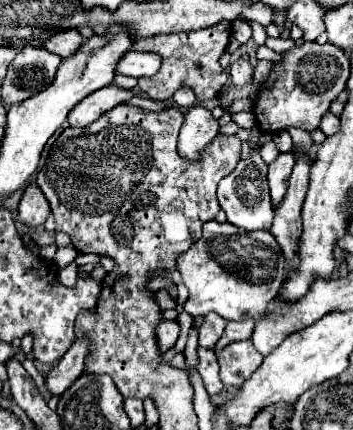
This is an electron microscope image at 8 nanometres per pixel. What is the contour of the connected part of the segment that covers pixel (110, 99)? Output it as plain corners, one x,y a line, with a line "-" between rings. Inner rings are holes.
117,85
101,87
101,91
93,91
93,95
89,95
89,99
83,99
81,103
77,103
77,107
73,107
73,111
69,111
67,121
73,127
87,127
97,117
101,117
105,111
129,101
131,97
133,97
131,89
121,89

